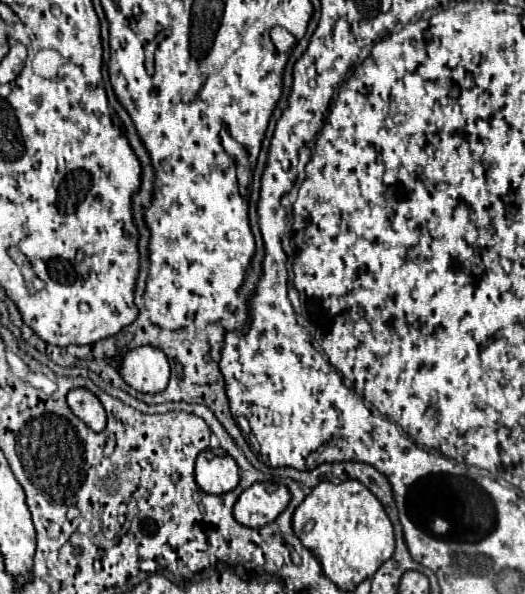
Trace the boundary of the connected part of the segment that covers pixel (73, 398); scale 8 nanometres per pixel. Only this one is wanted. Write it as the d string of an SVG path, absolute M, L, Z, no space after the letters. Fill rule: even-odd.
M73 388L67 394L67 404L73 410L73 414L79 416L91 430L101 432L105 428L107 416L103 404L87 388Z

